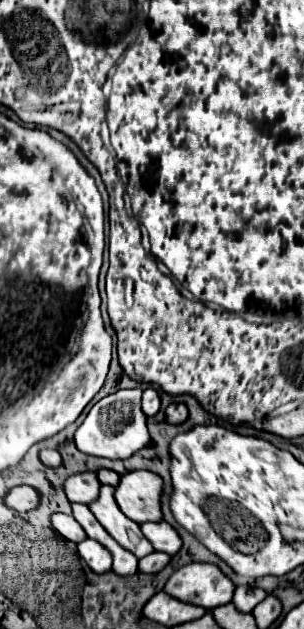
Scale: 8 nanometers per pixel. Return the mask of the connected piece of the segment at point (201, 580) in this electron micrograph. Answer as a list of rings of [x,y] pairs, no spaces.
[[[189,563],[177,569],[165,585],[165,593],[171,597],[205,609],[229,603],[233,591],[233,581],[211,563]]]

